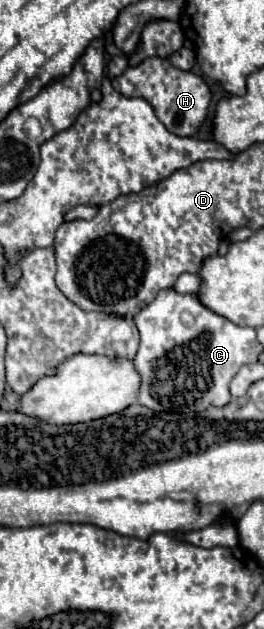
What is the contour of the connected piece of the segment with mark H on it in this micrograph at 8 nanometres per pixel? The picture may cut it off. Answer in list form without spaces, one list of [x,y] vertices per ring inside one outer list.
[[[158,56],[146,58],[134,68],[128,66],[120,76],[112,78],[112,86],[124,96],[146,98],[152,104],[160,122],[176,136],[192,136],[198,130],[208,114],[208,104],[212,98],[206,82],[200,76],[174,68],[172,64],[168,64],[166,58]]]

